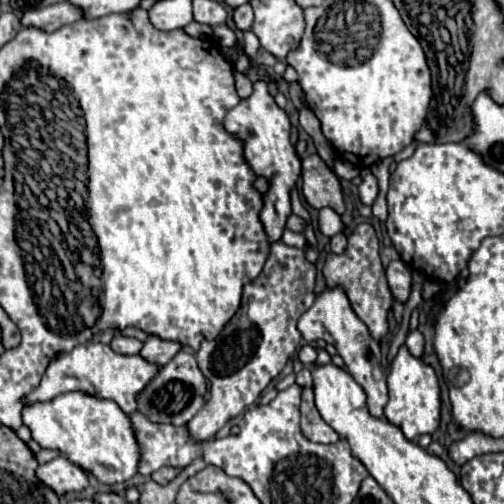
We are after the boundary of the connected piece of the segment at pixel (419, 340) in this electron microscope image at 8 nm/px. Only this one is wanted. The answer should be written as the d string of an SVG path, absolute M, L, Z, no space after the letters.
M419 331L409 333L405 345L407 345L407 349L409 349L409 353L411 353L413 357L423 357L423 335L421 335Z

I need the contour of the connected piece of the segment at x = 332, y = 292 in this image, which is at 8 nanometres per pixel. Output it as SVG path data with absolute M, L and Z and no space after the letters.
M341 287L335 289L325 289L313 303L313 307L309 311L305 311L299 317L297 329L301 331L305 341L317 341L323 339L331 345L335 345L339 351L339 355L343 357L349 373L353 375L353 379L363 387L363 391L367 393L367 407L369 413L377 419L383 417L383 407L387 403L387 369L381 363L381 349L379 343L369 335L365 323L361 323L361 319L357 319L357 315L353 313L347 295Z

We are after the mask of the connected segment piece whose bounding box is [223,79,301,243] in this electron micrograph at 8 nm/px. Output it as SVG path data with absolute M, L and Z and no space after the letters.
M261 79L253 83L253 93L247 99L241 99L239 105L225 115L223 127L229 135L243 143L243 157L253 173L257 177L269 179L269 189L267 193L263 193L263 209L259 217L269 243L275 243L281 239L285 221L291 215L291 189L297 185L297 179L301 175L301 159L297 157L295 147L289 141L289 117L267 91L267 81Z

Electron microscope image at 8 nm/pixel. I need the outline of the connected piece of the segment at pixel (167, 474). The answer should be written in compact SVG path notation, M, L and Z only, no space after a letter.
M161 467L161 469L157 469L155 473L151 473L151 479L157 481L159 485L165 485L165 483L169 483L171 479L175 479L175 475L177 475L177 469L173 469L173 467Z

